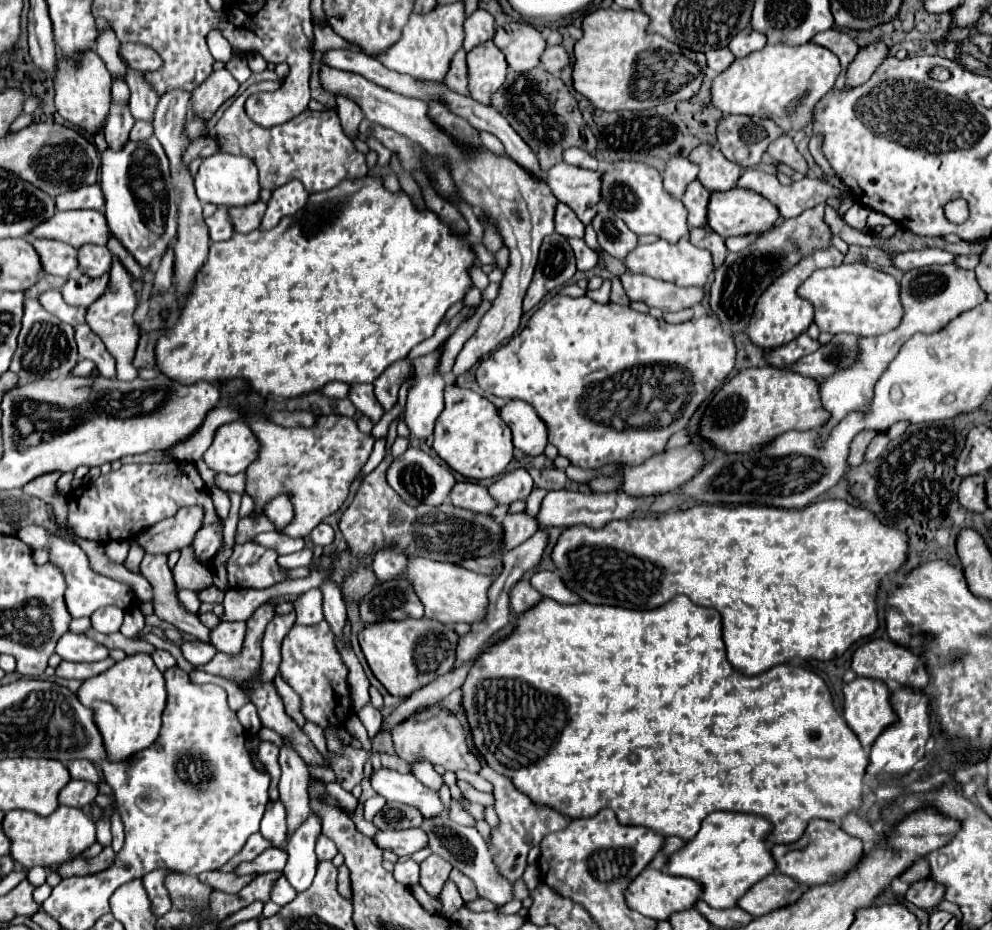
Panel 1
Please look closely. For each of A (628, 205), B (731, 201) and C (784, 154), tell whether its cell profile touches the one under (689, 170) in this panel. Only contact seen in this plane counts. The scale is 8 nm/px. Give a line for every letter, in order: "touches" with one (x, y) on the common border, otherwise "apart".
A: touches (666, 189)
B: apart
C: apart

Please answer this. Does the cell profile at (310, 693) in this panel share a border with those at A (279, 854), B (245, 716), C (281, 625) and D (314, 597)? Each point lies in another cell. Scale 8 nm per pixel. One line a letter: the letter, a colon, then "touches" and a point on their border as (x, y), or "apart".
A: apart
B: apart
C: touches (280, 649)
D: touches (309, 626)

